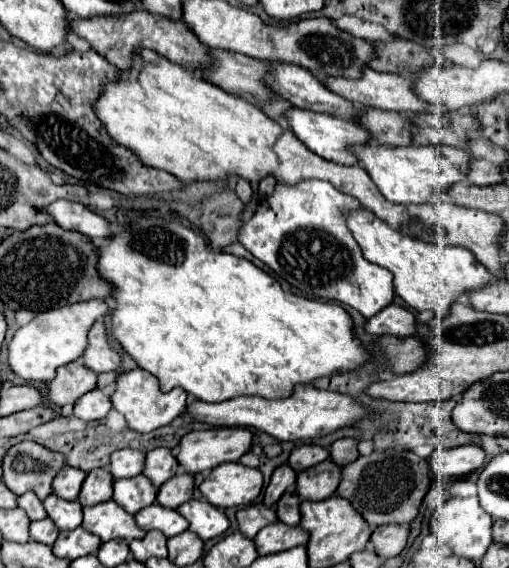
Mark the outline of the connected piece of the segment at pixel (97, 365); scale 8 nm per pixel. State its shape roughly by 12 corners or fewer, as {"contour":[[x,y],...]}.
{"contour":[[103,321],[89,331],[81,363],[95,373],[117,371],[121,355]]}

